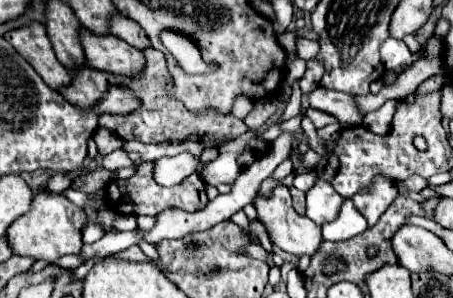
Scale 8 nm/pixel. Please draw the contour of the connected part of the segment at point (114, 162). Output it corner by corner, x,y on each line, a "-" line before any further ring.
115,150
115,152
107,154
107,156
101,160
101,166
113,172
113,170
119,170
119,166
133,166
133,162
129,160
129,156
127,156
125,150

